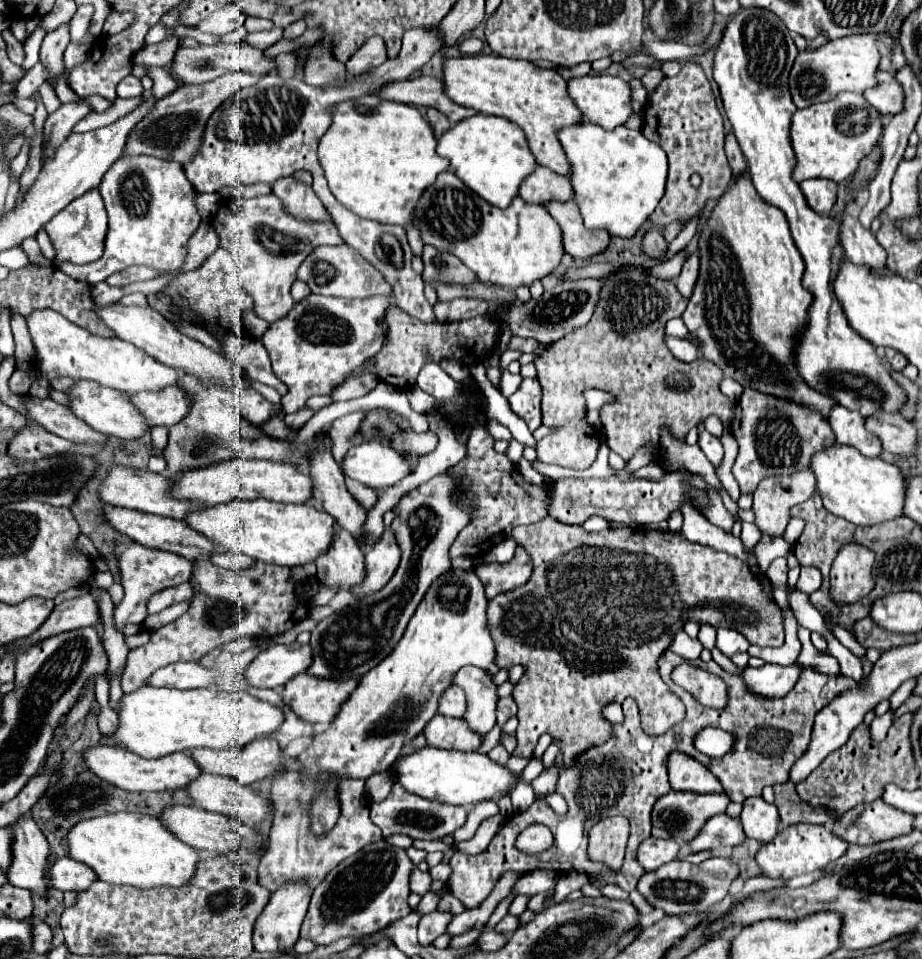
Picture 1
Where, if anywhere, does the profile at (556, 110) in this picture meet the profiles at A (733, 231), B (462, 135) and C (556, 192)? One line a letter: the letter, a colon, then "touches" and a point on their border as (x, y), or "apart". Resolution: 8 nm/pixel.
A: apart
B: touches (514, 124)
C: touches (551, 170)

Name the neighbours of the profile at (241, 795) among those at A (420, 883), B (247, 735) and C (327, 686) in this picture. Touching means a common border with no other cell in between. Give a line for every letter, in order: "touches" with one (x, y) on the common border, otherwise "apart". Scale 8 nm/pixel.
A: apart
B: apart
C: apart

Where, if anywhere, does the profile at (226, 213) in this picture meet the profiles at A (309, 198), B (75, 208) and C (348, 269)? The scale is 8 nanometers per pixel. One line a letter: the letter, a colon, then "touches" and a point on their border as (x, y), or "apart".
A: touches (293, 216)
B: apart
C: touches (312, 251)

